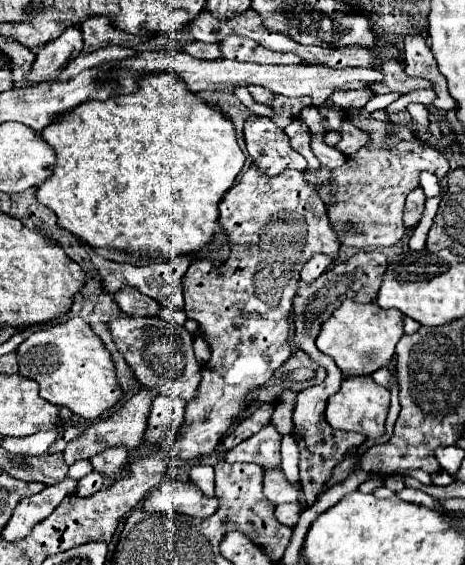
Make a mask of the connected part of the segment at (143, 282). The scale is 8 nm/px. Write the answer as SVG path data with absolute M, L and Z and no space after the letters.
M183 255L183 257L173 259L173 261L135 267L135 265L129 265L129 263L111 263L111 261L105 261L105 259L97 257L97 271L99 271L99 279L101 279L101 288L103 290L115 293L115 291L119 291L123 287L133 287L133 289L143 291L145 295L149 295L151 299L155 299L163 307L183 309L185 301L183 301L183 283L181 283L181 279L183 279L187 267L191 265L191 259L193 257Z

